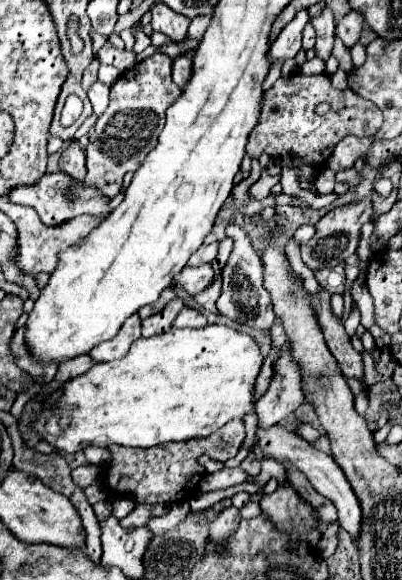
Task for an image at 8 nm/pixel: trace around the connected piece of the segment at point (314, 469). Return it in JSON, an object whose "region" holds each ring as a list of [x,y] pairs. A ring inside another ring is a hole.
{"region":[[[271,425],[271,427],[257,427],[255,431],[255,445],[259,447],[259,451],[265,457],[273,457],[277,463],[291,463],[295,465],[301,473],[305,473],[305,477],[309,479],[309,483],[313,485],[313,489],[317,489],[317,493],[321,493],[323,497],[331,499],[339,511],[339,523],[343,529],[347,529],[353,539],[357,539],[357,533],[361,529],[361,507],[357,497],[353,495],[353,489],[345,477],[345,473],[341,471],[341,467],[335,463],[335,459],[331,455],[325,455],[323,451],[317,451],[309,441],[305,441],[301,435],[287,431],[281,425]]]}

